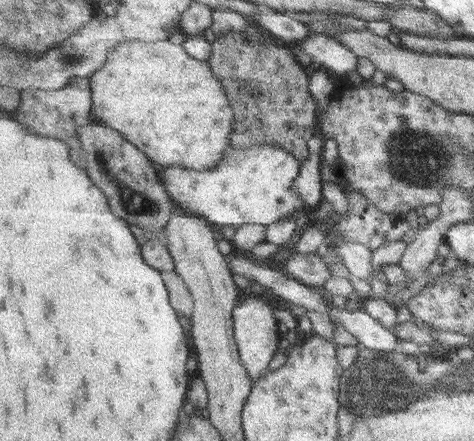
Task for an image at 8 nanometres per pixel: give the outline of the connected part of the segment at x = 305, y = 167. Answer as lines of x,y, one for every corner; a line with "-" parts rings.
308,154
308,158
304,159
299,176
294,181
291,189
296,190
304,200
306,206
314,207
324,204
322,196
322,177
320,176
320,161
323,160
321,154

